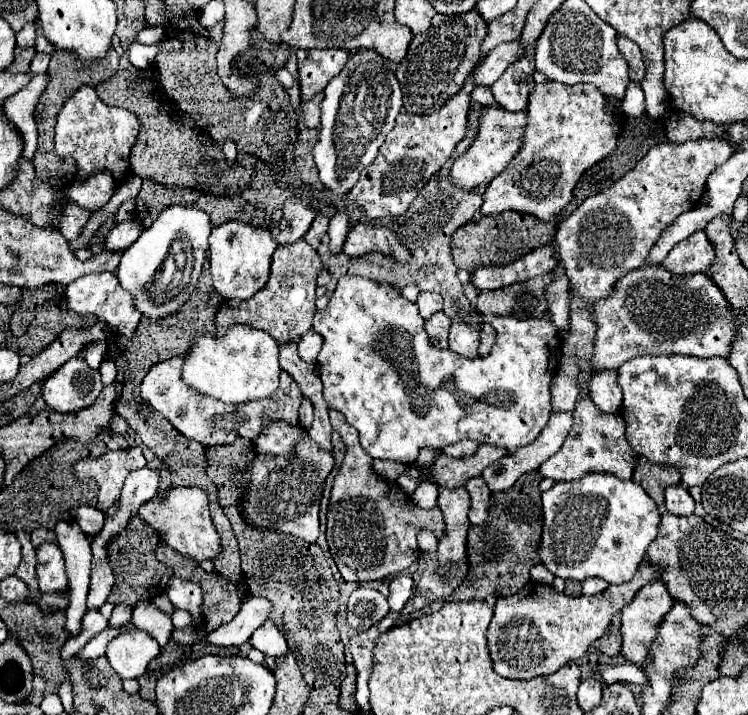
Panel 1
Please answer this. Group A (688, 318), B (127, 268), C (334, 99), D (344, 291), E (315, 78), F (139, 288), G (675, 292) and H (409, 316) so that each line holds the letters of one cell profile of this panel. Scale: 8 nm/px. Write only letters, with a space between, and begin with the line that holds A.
A G
B F
C
D H
E

